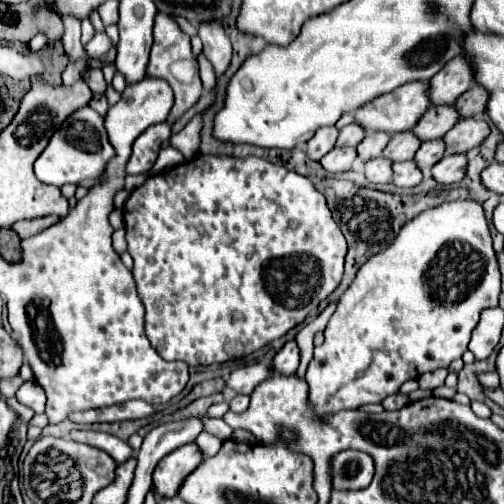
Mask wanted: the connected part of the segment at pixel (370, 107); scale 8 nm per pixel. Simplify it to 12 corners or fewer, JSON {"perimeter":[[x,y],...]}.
{"perimeter":[[412,82],[358,108],[368,132],[412,130],[428,106],[428,86]]}

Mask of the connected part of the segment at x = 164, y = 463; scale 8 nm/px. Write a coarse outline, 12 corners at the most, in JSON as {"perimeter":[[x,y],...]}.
{"perimeter":[[186,444],[164,456],[154,470],[154,492],[174,498],[202,454]]}

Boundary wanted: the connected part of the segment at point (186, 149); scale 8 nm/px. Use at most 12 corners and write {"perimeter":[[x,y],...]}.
{"perimeter":[[194,116],[170,138],[186,160],[194,158],[200,144],[200,116]]}

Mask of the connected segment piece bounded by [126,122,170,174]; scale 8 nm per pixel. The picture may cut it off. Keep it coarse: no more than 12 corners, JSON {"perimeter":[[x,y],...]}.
{"perimeter":[[170,124],[146,128],[132,144],[128,174],[148,174]]}

